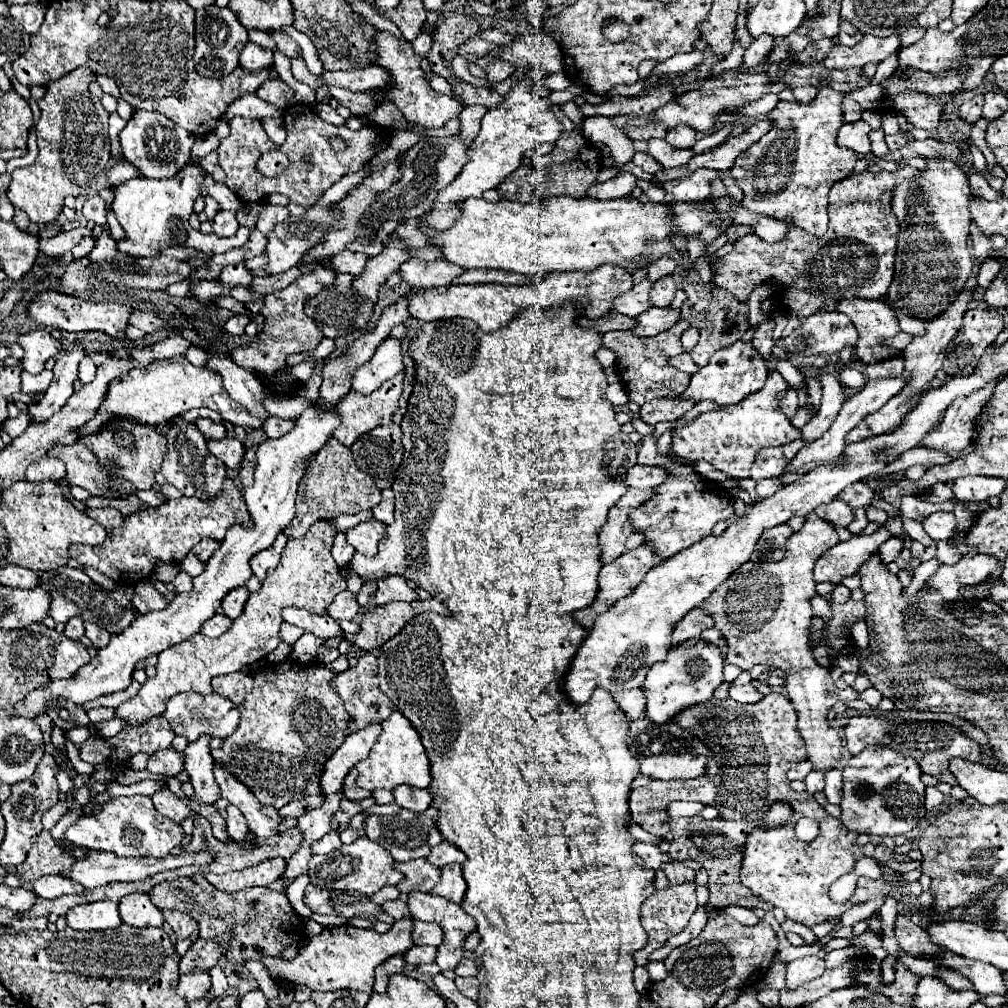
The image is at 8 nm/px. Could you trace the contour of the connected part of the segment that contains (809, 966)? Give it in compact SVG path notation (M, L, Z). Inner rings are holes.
M819 956L797 958L787 964L787 988L797 988L803 982L815 980L825 972L825 960Z

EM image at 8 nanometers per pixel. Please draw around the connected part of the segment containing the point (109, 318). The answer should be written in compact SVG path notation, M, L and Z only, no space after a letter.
M43 292L37 300L31 302L29 306L29 316L33 322L43 324L43 326L53 326L53 328L63 328L67 332L89 332L89 330L99 330L105 332L113 338L125 338L125 328L129 326L129 316L133 314L133 306L125 304L95 304L95 302L85 302L73 296L57 294L57 292Z

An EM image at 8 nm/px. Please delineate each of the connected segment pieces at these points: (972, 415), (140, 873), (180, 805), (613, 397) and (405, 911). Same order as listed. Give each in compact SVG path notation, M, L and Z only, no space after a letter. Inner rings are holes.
M1001 378L991 380L985 388L965 398L957 398L945 410L937 428L933 428L933 432L929 432L929 436L925 436L921 444L933 450L947 450L947 452L959 452L967 448L973 442L977 418L981 416L981 410L985 408L985 402L991 400L993 388L997 386L999 380Z
M87 848L87 856L85 858L75 858L75 864L69 872L63 872L61 876L75 880L79 884L83 884L85 888L97 888L103 886L107 882L117 882L117 880L145 880L147 876L153 876L157 872L165 872L165 870L173 870L173 868L181 868L181 866L203 866L203 864L211 864L213 856L209 852L185 852L181 856L165 856L165 858L119 858L111 852L99 852L99 850L89 850Z
M161 788L159 792L155 792L151 800L155 804L155 810L159 810L163 816L171 818L177 824L181 824L181 820L191 814L191 808L183 800L179 800L169 788Z
M621 382L611 384L611 386L607 388L607 398L609 398L609 402L613 402L615 406L621 406L621 404L627 404L627 402L629 402L629 396L627 396L625 386L623 386Z
M403 900L385 902L385 904L383 904L383 910L385 910L389 916L393 916L395 920L399 920L399 918L413 918L411 912L409 912L409 908L407 908L407 904L405 904Z

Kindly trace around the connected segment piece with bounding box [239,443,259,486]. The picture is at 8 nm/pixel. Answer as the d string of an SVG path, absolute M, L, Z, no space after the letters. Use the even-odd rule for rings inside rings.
M254 443L243 456L243 462L241 462L241 468L239 468L239 482L243 486L249 486L253 484L253 470L256 466L256 450L259 444Z

